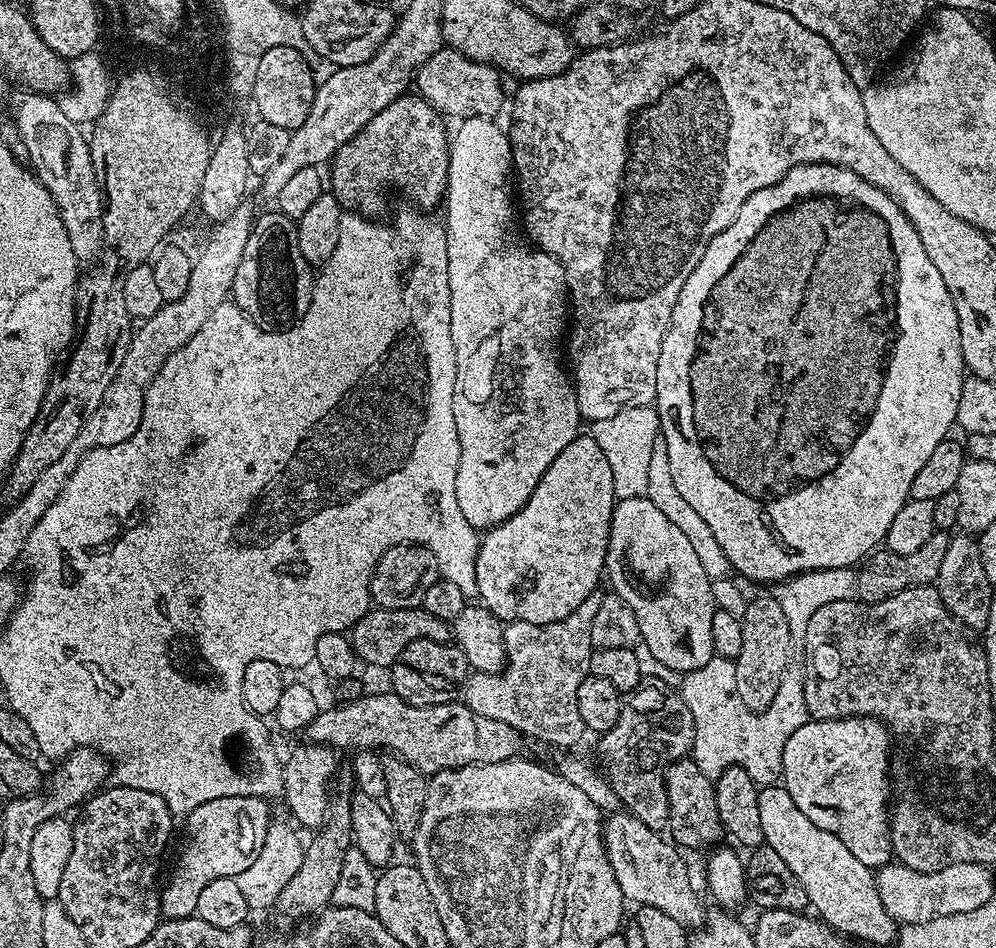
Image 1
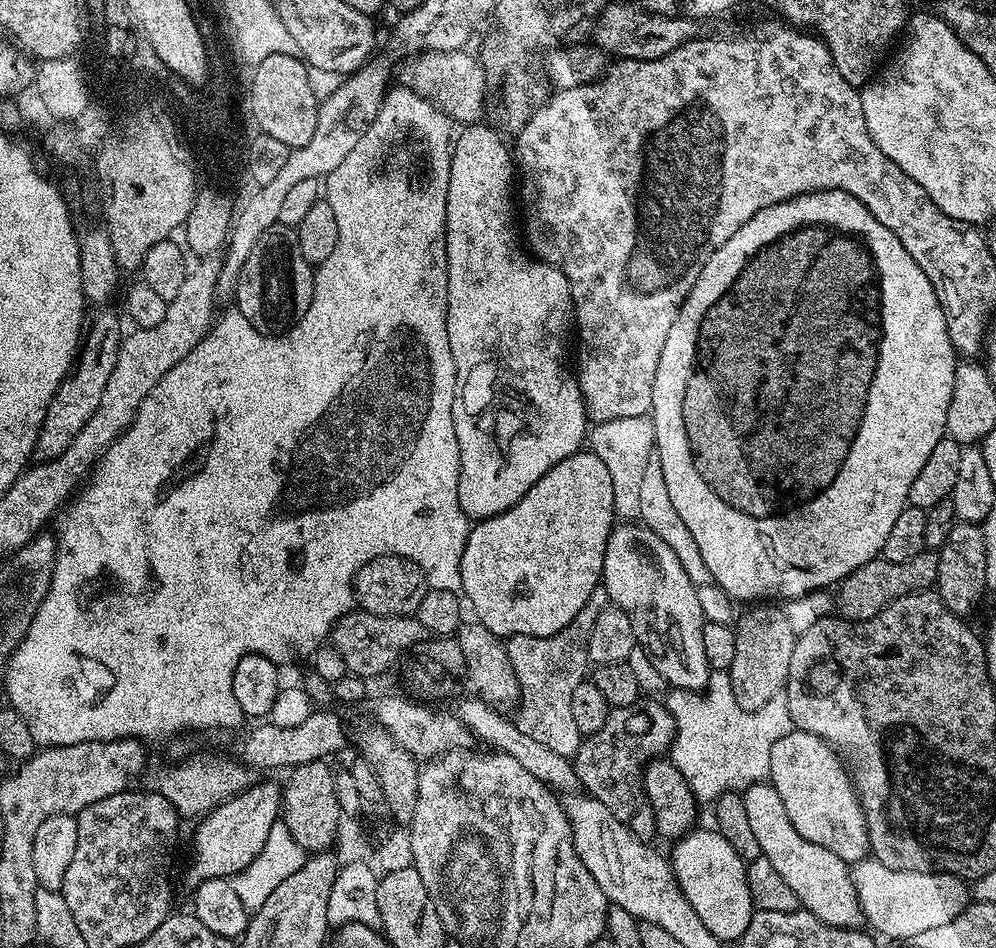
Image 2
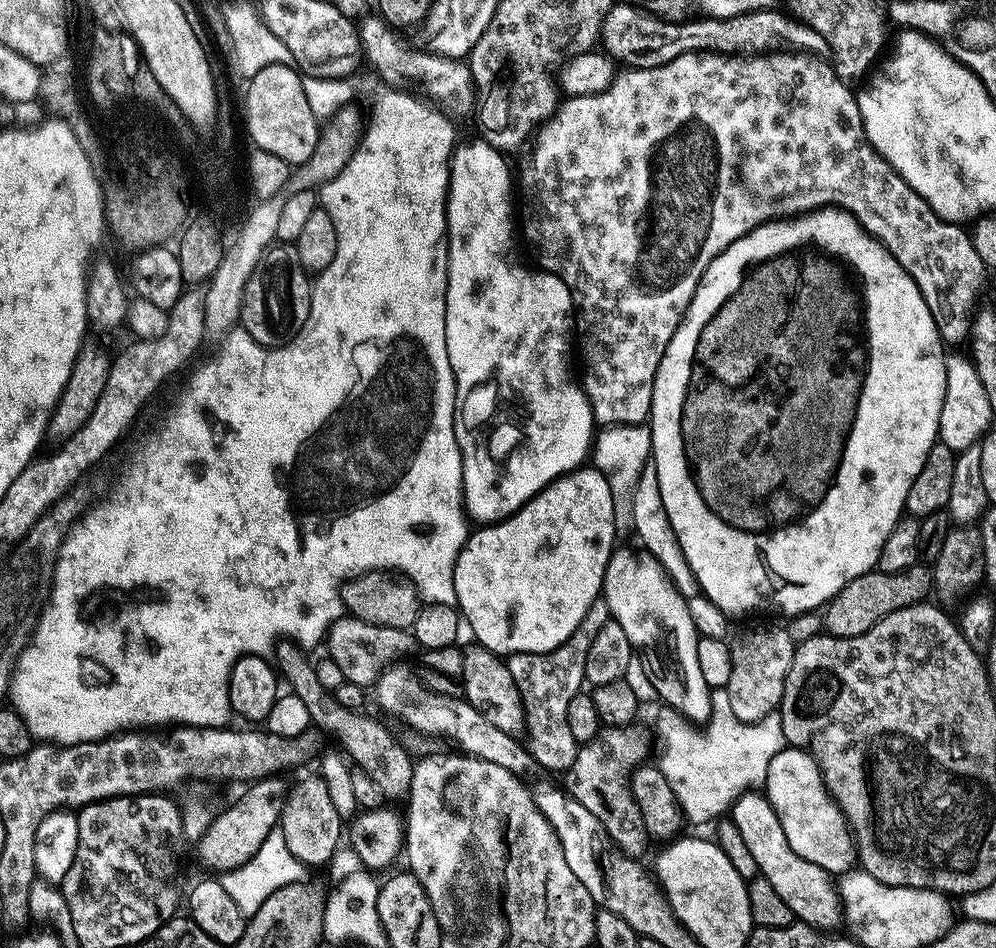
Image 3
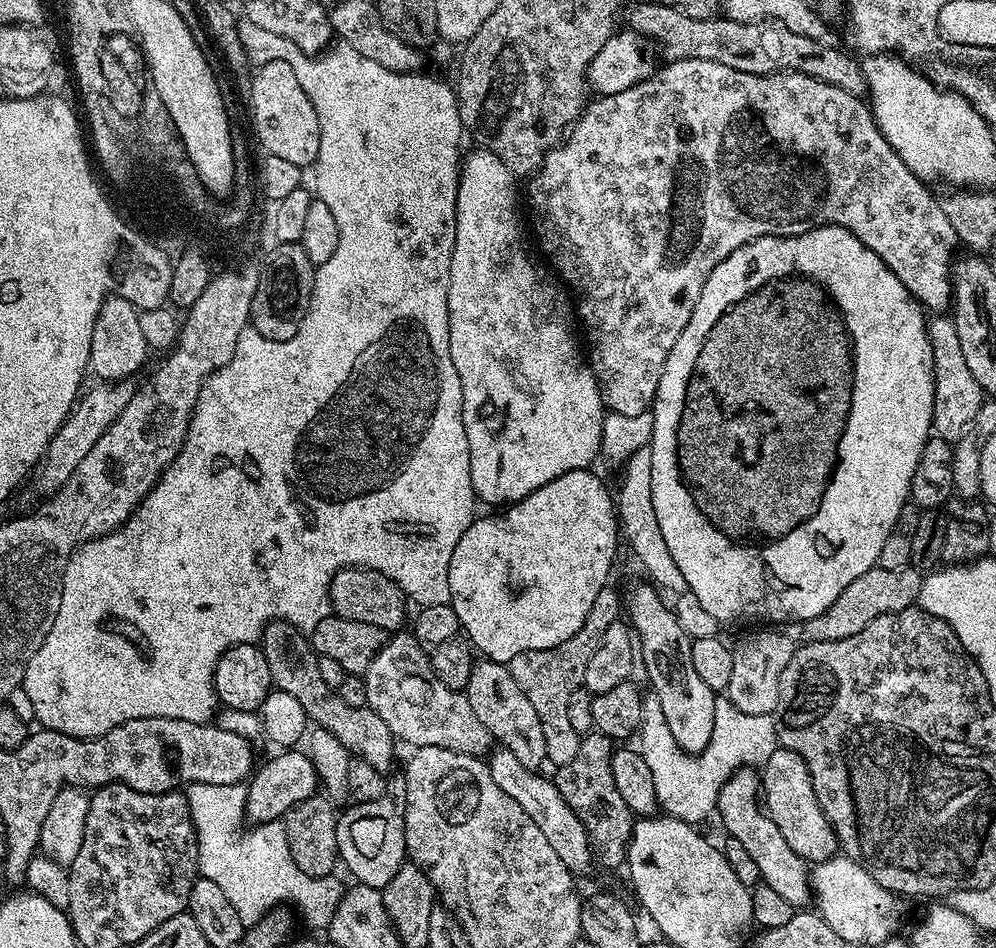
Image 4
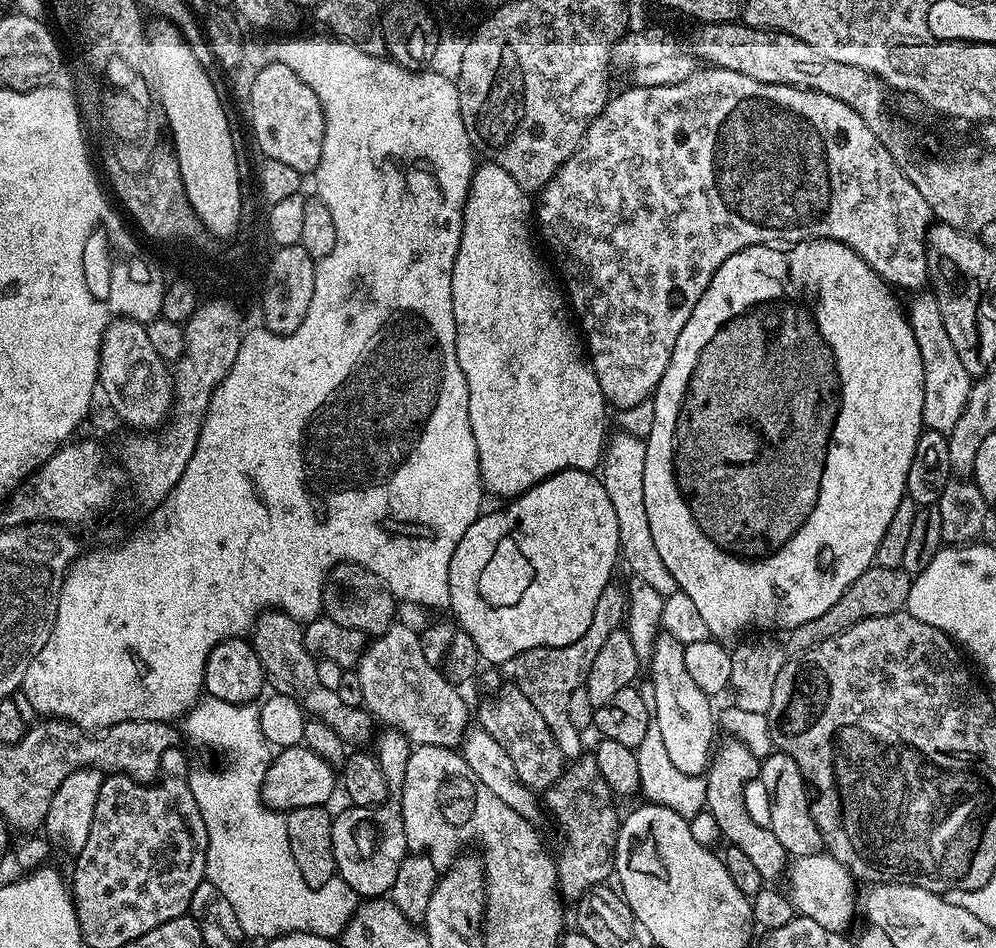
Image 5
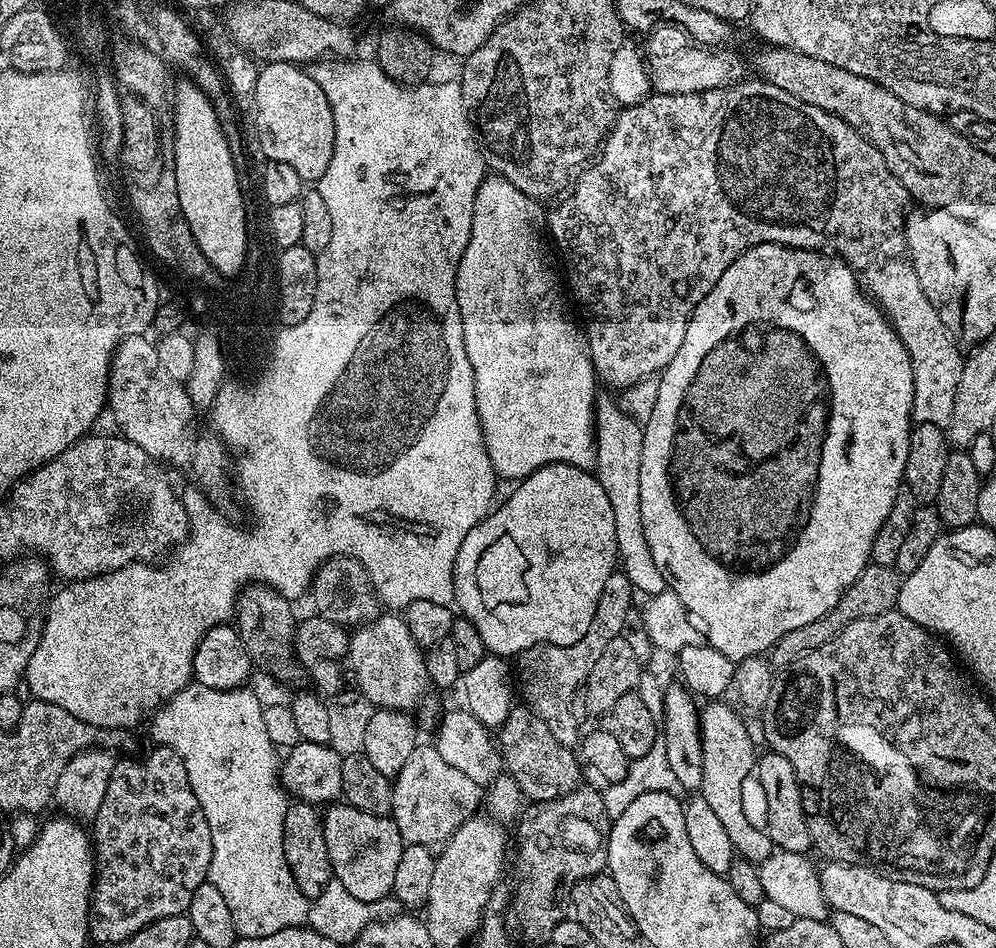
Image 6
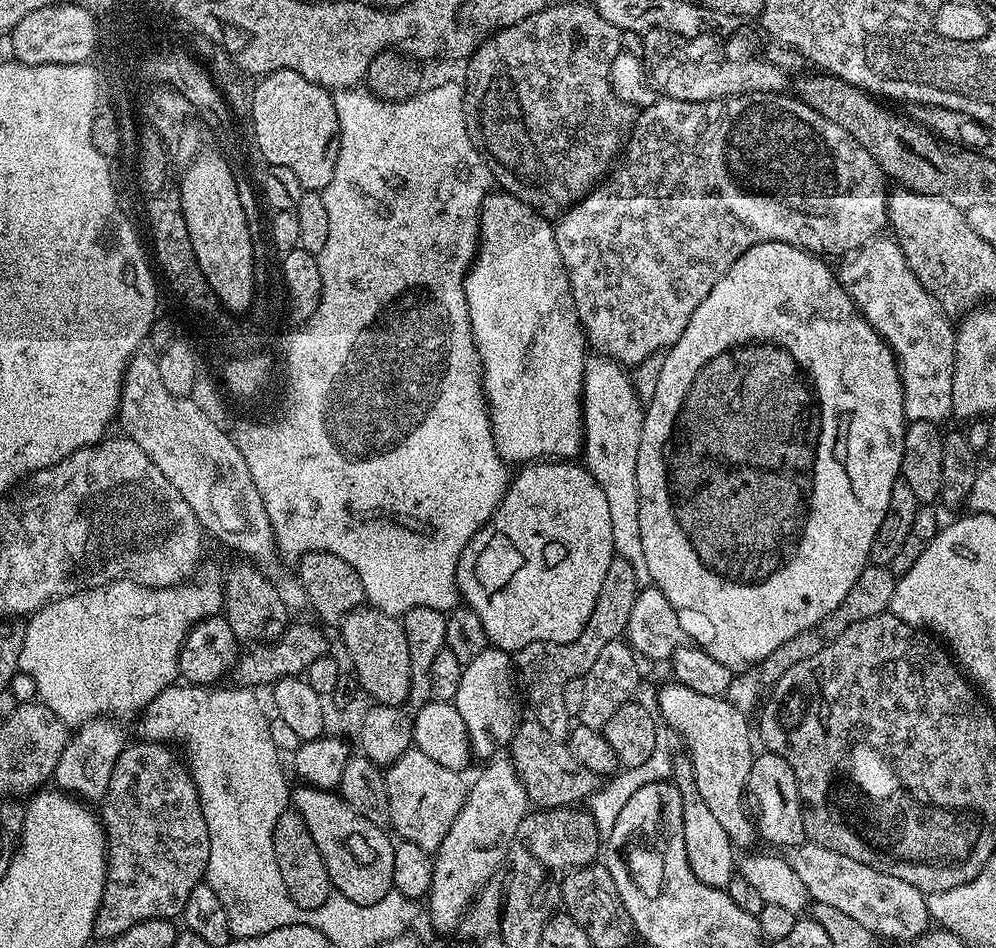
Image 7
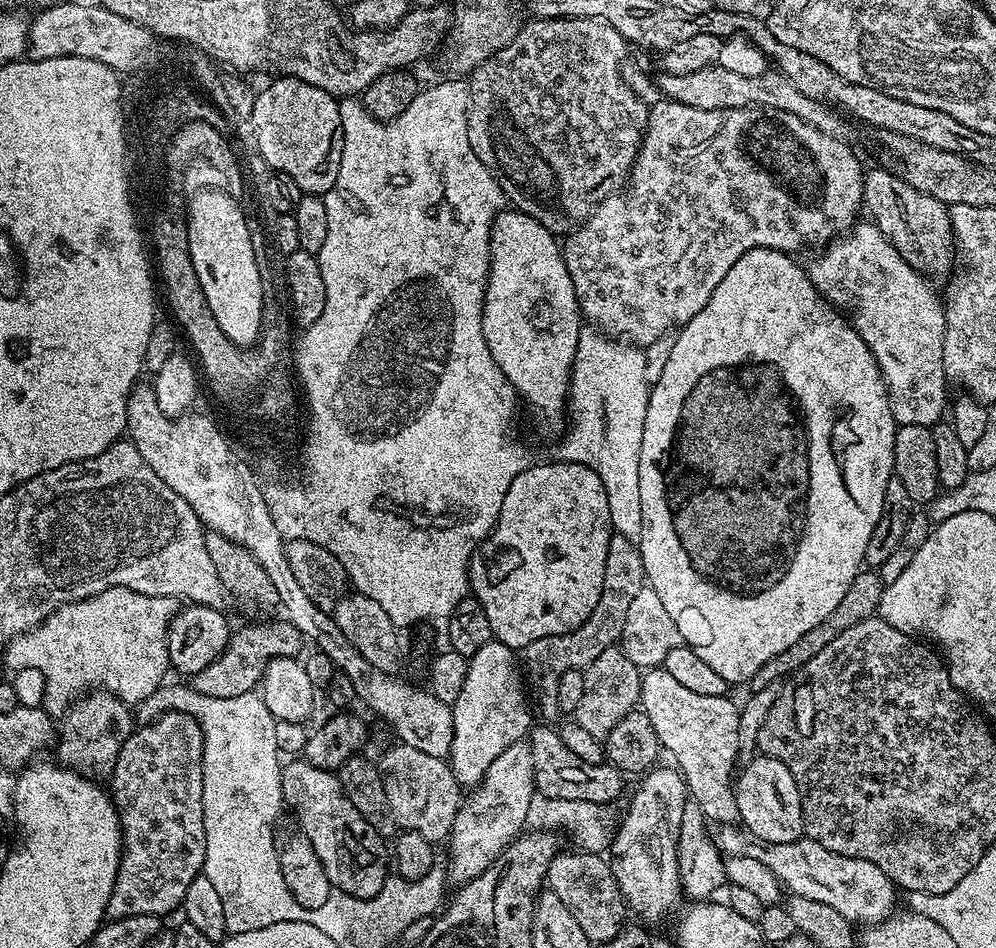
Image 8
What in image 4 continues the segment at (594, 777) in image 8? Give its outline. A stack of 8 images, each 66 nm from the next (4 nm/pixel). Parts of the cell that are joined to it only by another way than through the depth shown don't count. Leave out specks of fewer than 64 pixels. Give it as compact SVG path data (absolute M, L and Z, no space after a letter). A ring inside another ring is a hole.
M487 658L477 659L470 670L466 695L475 717L489 731L493 741L500 748L510 750L510 754L514 754L522 766L539 769L540 763L544 764L548 760L546 737L542 734L538 710L530 706L529 698L522 694L518 682L514 682L514 674L507 664L499 664Z

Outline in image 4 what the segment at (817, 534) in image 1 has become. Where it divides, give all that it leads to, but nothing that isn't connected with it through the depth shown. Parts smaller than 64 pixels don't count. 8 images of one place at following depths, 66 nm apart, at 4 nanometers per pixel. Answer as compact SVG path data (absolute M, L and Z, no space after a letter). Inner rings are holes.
M827 224L827 225L826 225L826 226L822 226L822 227L821 227L821 228L811 228L811 229L810 229L810 231L808 231L808 232L803 232L803 233L802 233L802 234L798 234L798 235L797 235L797 236L763 236L763 237L762 237L762 238L758 238L758 239L757 239L757 240L755 240L755 241L754 241L754 242L750 242L750 243L749 243L749 244L747 244L747 245L746 245L746 246L742 246L742 247L741 247L741 248L739 248L739 249L738 249L738 250L734 250L734 254L730 254L730 255L729 255L729 256L727 256L727 258L726 258L726 259L725 259L725 260L723 260L723 261L722 261L722 262L718 262L718 266L714 266L714 270L713 270L713 271L712 271L712 273L711 273L711 274L710 274L710 278L706 278L706 286L702 286L702 294L701 294L701 295L700 295L700 297L699 297L699 298L698 298L698 306L694 306L694 314L690 314L690 322L686 322L686 330L682 330L682 334L681 334L681 335L680 335L680 337L679 337L679 338L678 338L678 342L674 342L674 350L670 350L670 358L666 358L666 366L665 366L665 367L664 367L664 369L663 369L663 370L662 370L662 378L661 378L661 379L660 379L660 381L659 381L659 382L658 382L658 390L657 390L657 391L656 391L656 399L655 399L655 401L654 401L654 403L653 403L653 405L652 405L652 407L651 407L651 409L650 409L650 411L651 411L651 412L652 412L652 414L653 414L653 434L652 434L652 439L651 439L651 441L650 441L650 447L651 447L651 450L652 450L652 454L653 454L653 462L652 462L652 465L651 465L651 466L650 466L650 498L651 498L651 499L652 499L652 506L653 506L653 510L654 510L654 518L656 518L656 519L657 519L657 520L658 520L658 530L660 530L660 531L661 531L661 536L662 536L662 542L663 542L663 543L664 543L664 546L663 546L663 551L664 551L664 552L665 552L665 553L666 553L666 556L667 556L667 559L668 559L668 556L669 556L669 558L670 558L670 559L672 559L672 560L673 560L673 562L674 562L674 563L676 563L676 567L674 567L674 568L675 568L675 571L676 571L676 572L677 572L677 573L678 573L678 576L679 576L679 579L680 579L680 580L681 580L681 581L683 581L683 583L684 583L684 580L685 580L685 582L686 582L686 583L688 583L688 584L686 584L686 588L687 588L687 591L690 591L690 592L692 592L692 593L694 593L694 594L695 594L695 595L696 595L696 598L697 598L697 600L698 600L698 602L700 602L700 603L701 603L701 604L702 604L702 607L703 607L703 609L704 609L704 610L706 610L706 611L707 611L707 613L709 613L709 614L710 614L710 615L712 615L712 616L713 616L713 617L714 617L714 618L715 618L715 619L716 619L716 620L718 620L718 621L719 621L719 622L725 622L725 620L736 620L736 619L740 619L740 620L773 620L773 622L774 622L774 623L776 623L776 624L773 624L773 625L776 625L776 626L781 626L781 625L784 625L784 624L786 624L786 623L788 623L788 622L789 622L789 621L797 621L797 622L803 622L803 621L805 621L805 620L809 620L809 619L810 619L810 618L814 618L814 617L815 617L815 616L817 616L817 615L818 615L818 614L822 614L822 610L826 610L826 609L827 609L827 608L828 608L828 607L830 607L830 605L832 605L832 603L833 603L833 602L834 602L834 598L838 598L838 594L842 594L842 590L843 590L843 589L844 589L844 588L845 588L845 587L846 587L846 586L850 586L850 582L854 582L854 578L858 578L858 577L859 577L859 576L861 576L861 575L862 575L862 574L866 574L866 570L870 570L870 569L871 569L871 568L874 568L874 567L877 567L877 565L879 565L879 562L880 562L880 555L881 555L881 554L882 554L882 546L883 546L883 544L884 544L884 543L885 543L885 542L886 542L886 538L890 538L890 534L891 534L891 533L892 533L892 529L893 529L893 528L895 528L895 527L896 527L896 523L897 523L897 522L898 522L898 514L899 514L899 513L900 513L900 512L901 512L901 510L902 510L902 509L904 509L904 505L905 505L905 504L907 504L907 503L909 503L909 500L910 500L910 493L911 493L911 491L912 491L912 479L913 479L913 478L914 478L914 469L915 469L915 468L916 468L916 467L917 467L917 466L918 466L918 458L922 458L922 446L926 446L926 442L927 442L927 441L928 441L928 437L929 437L929 435L930 435L930 433L931 433L931 432L932 432L932 411L933 411L933 410L934 410L934 354L933 354L933 353L932 353L932 347L931 347L931 346L930 346L930 338L929 338L929 337L928 337L928 325L927 325L927 323L926 323L926 312L925 312L925 309L924 309L924 308L923 308L923 307L922 307L922 305L921 305L921 303L920 303L920 301L919 301L919 300L915 300L915 299L914 299L914 297L913 297L913 296L911 296L911 294L910 294L910 293L908 293L908 291L907 291L907 290L906 290L906 286L902 286L902 282L898 282L898 278L897 278L897 277L896 277L896 275L895 275L895 274L894 274L894 270L890 270L890 269L889 269L889 268L887 268L887 266L886 266L886 265L884 265L884 263L883 263L883 262L882 262L882 258L878 258L878 254L874 254L874 250L870 250L870 249L869 249L869 248L867 248L867 246L866 246L866 245L865 245L865 244L864 244L864 243L863 243L863 242L862 242L862 241L860 241L860 240L859 240L859 239L858 239L858 238L857 238L857 237L856 237L856 236L855 236L855 235L854 235L854 234L850 234L850 230L849 230L849 229L848 229L848 228L840 228L840 227L838 227L838 226L837 226L837 225L836 225L836 224Z

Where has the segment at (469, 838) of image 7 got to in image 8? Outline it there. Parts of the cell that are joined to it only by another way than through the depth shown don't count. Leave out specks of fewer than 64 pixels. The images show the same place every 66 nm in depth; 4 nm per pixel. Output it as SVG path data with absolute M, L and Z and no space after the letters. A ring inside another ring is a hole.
M527 739L514 742L490 762L480 784L475 785L472 797L465 799L452 823L452 831L446 841L448 864L446 872L456 879L457 885L478 878L506 850L506 846L525 827L526 810L530 798L537 796L534 782L532 746Z

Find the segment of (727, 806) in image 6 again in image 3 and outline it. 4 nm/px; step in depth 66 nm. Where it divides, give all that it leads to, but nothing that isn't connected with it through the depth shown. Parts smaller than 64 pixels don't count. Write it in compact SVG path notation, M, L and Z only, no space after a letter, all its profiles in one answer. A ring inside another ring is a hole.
M763 791L742 792L732 803L730 819L756 861L759 875L774 886L775 893L782 898L797 921L821 930L835 929L835 924L841 923L840 895L833 877L822 870L822 866L814 866L814 862L806 862L806 858L798 858L798 854L790 850L790 842L786 842L786 834L782 834L782 822L778 822L778 814L774 814L774 806L770 806Z

